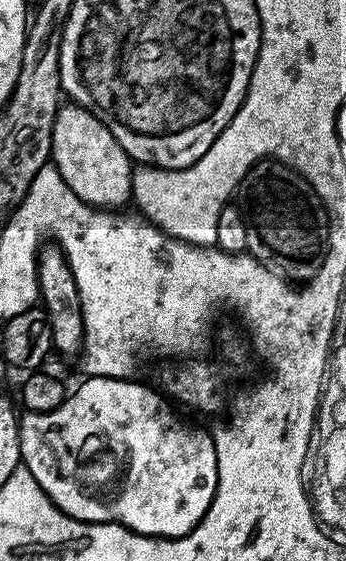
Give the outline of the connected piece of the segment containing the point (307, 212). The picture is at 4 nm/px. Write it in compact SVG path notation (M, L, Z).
M277 159L257 161L238 184L236 204L242 212L244 231L248 231L250 256L264 263L274 273L280 273L283 277L293 279L298 283L305 283L318 274L322 260L326 258L330 218L326 215L321 196L296 170Z

